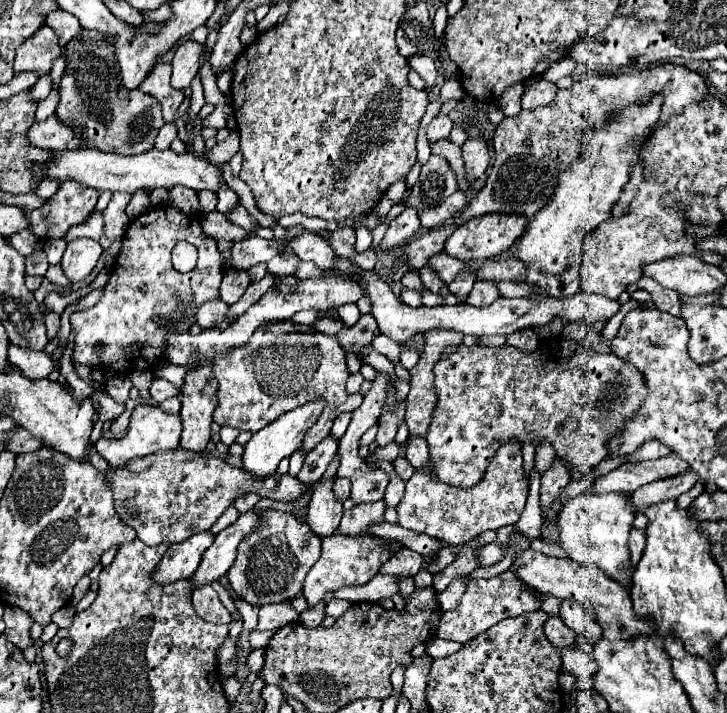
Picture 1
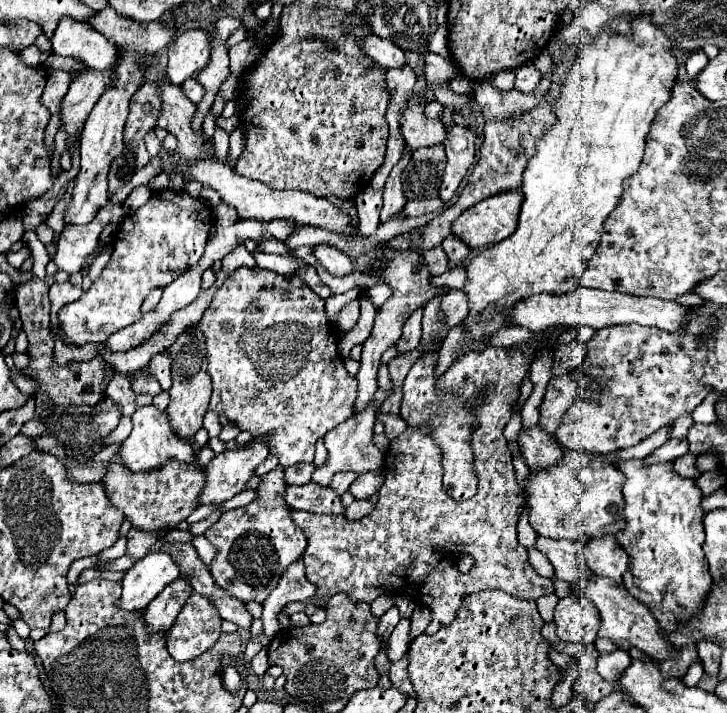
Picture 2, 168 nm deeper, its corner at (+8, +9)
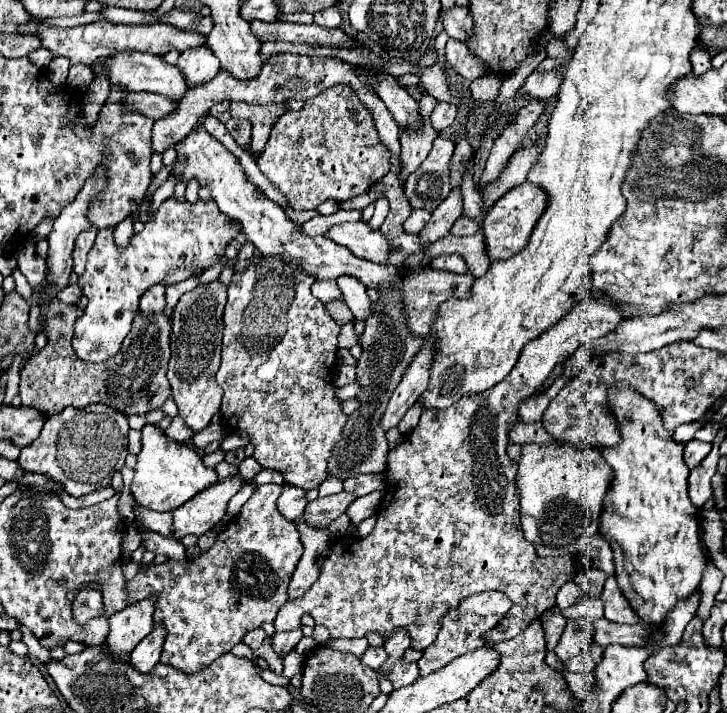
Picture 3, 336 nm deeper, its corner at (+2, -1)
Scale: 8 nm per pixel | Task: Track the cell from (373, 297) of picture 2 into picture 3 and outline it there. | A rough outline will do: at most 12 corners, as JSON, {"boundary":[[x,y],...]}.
{"boundary":[[340,276],[340,288],[354,318],[366,320],[372,300],[366,286]]}

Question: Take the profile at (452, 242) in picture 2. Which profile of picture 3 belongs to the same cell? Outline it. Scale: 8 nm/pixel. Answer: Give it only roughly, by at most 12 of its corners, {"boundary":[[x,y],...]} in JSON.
{"boundary":[[462,216],[454,222],[454,236],[472,236],[480,224]]}

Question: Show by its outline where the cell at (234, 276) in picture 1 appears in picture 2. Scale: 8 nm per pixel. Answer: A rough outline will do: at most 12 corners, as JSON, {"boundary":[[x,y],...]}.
{"boundary":[[238,268],[200,322],[210,410],[312,462],[348,420],[324,300]]}

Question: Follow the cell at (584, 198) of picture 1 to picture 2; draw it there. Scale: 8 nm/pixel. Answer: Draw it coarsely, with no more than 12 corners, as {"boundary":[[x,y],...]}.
{"boundary":[[606,22],[524,170],[516,232],[466,268],[486,350],[532,294],[578,286],[678,62]]}

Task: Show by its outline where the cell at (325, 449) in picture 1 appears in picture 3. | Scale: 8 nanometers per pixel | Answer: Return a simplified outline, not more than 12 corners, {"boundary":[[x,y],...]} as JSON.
{"boundary":[[284,484],[278,510],[288,520],[300,520],[306,490]]}

